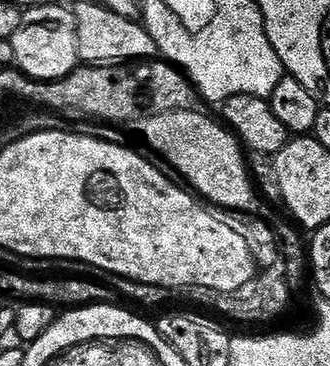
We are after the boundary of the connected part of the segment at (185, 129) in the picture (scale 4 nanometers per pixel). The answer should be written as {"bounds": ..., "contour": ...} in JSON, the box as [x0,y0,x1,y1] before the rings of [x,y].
{"bounds":[134,111,261,214],"contour":[[[203,111],[163,112],[137,120],[134,131],[173,168],[173,173],[181,172],[209,205],[233,208],[239,214],[259,213],[261,201],[248,170],[245,149],[219,119],[211,120],[204,115]]]}

